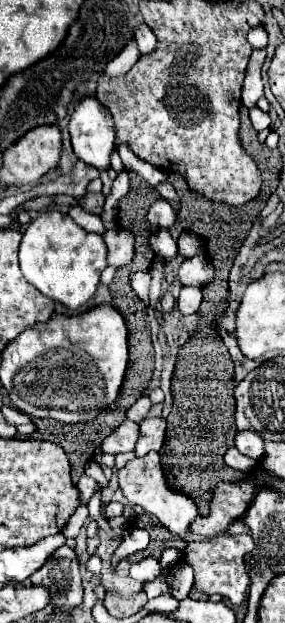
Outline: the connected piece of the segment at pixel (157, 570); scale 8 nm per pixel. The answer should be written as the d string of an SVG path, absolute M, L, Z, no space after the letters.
M145 558L141 562L131 564L131 572L129 572L129 576L139 582L151 582L161 574L163 574L163 568L155 558Z

